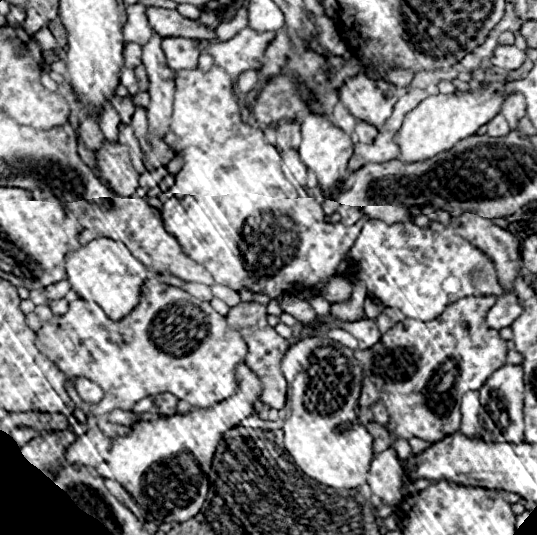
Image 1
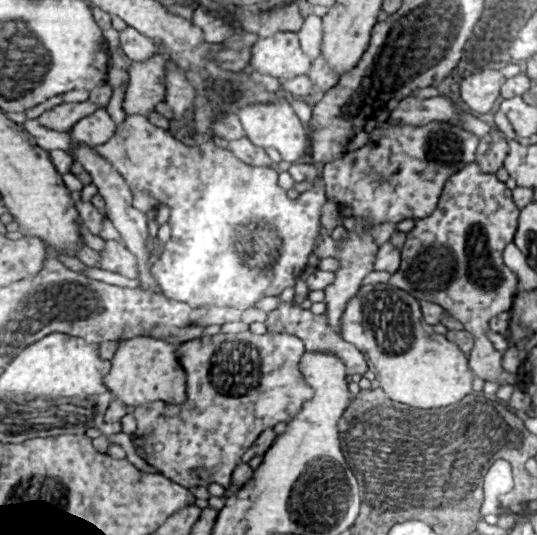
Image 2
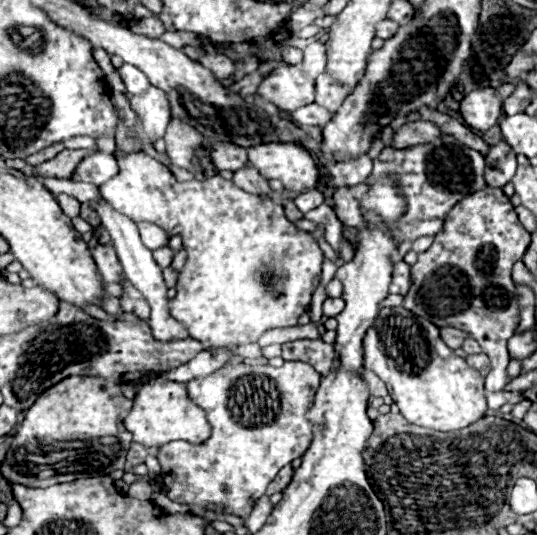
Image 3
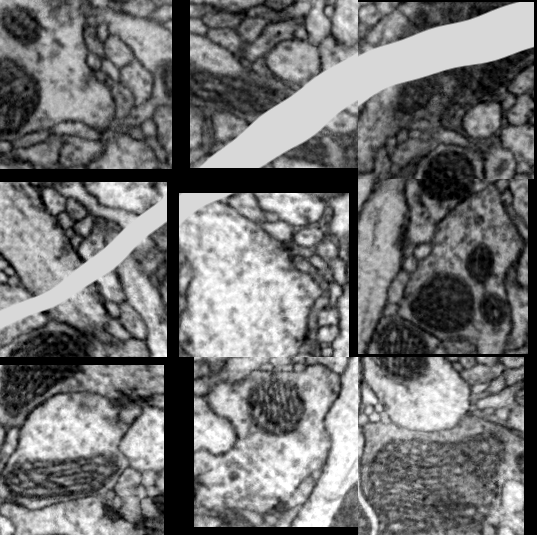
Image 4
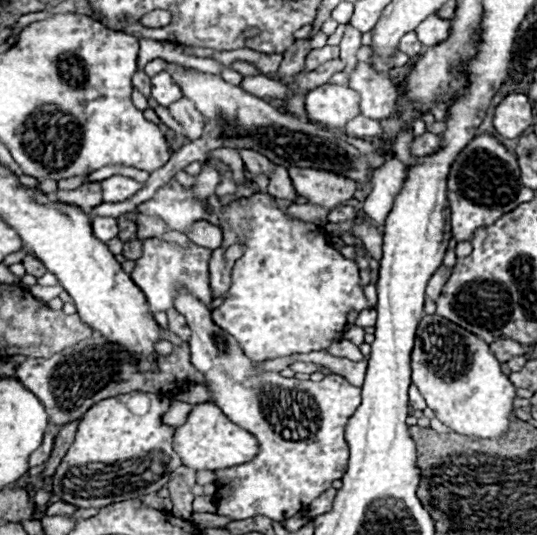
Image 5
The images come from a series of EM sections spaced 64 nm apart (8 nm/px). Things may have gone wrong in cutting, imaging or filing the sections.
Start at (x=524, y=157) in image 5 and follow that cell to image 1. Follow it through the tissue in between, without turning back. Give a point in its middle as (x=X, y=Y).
(x=506, y=310)

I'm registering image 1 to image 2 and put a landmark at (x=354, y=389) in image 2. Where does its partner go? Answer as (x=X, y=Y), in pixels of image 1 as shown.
(x=262, y=414)

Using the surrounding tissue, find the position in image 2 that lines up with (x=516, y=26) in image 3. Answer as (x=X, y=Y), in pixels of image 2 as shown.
(x=519, y=8)

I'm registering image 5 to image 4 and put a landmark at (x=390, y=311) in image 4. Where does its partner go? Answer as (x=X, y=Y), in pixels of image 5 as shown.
(x=431, y=313)

